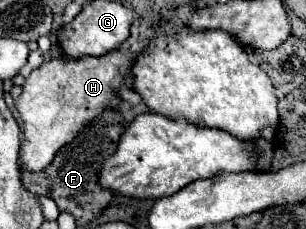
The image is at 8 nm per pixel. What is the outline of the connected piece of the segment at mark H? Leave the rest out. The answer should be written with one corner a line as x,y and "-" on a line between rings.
126,50
126,52
108,52
104,56
84,56
80,60
48,60
44,62
40,68
36,68
24,82
24,90
22,96
16,100
16,108
24,120
24,144
20,148
20,160
22,166
28,168
30,172
40,172
44,170
54,154
58,152
60,146
72,142
76,138
76,134
80,132
80,128
84,128
84,124
92,122
96,116
100,116
100,112
106,106
112,106
114,102
118,102
118,90
122,84
128,84
124,80
124,76
120,74
122,68
130,68
134,62
136,54

